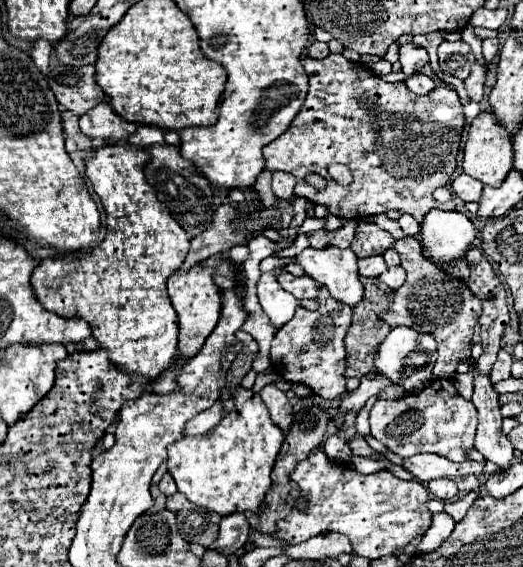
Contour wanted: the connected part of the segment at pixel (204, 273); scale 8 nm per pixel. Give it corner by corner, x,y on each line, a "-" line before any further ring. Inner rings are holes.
222,263
220,267
206,267
206,265
196,265
190,271
176,271
168,277
168,293
172,299
172,305
178,313
178,321
180,321
180,335
178,335
178,351
172,363
176,363
178,359
188,361
192,359
204,345
206,337
212,333
212,329
218,323
220,317
220,289
214,283
214,273
220,273
224,277
232,277
234,275
234,265
232,263

